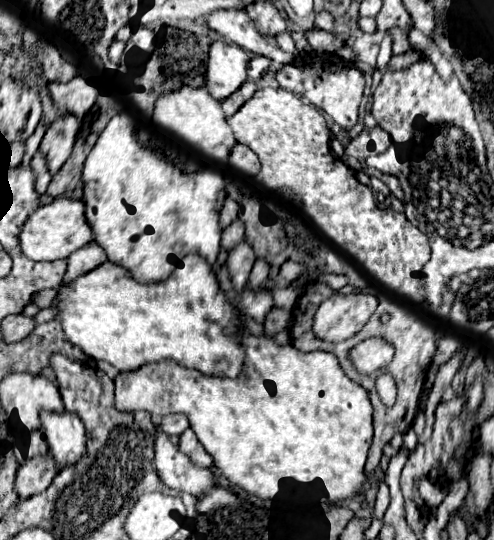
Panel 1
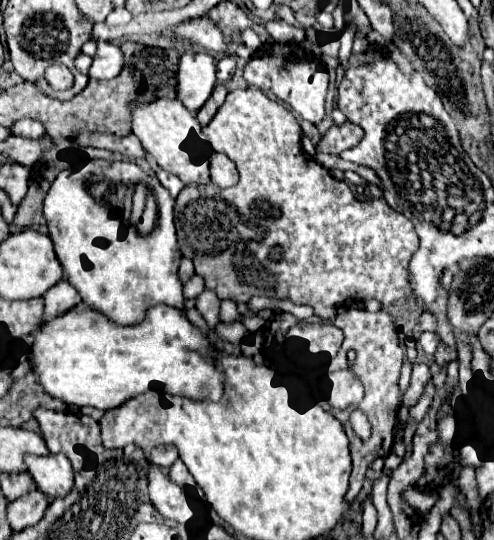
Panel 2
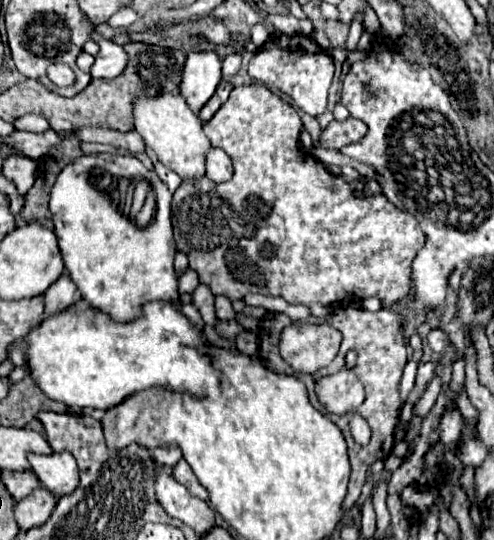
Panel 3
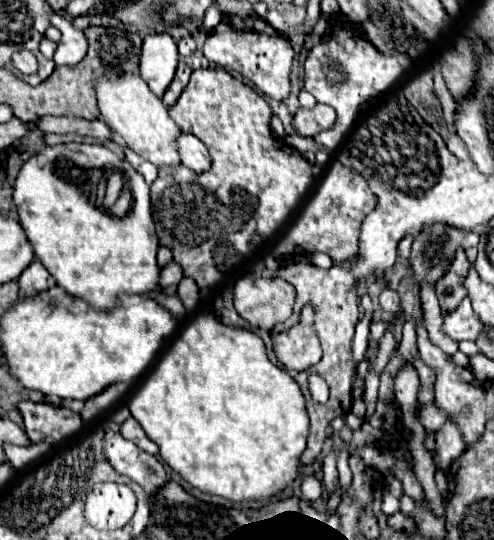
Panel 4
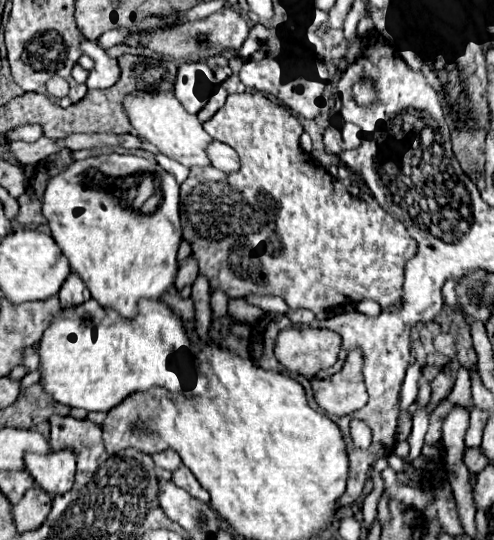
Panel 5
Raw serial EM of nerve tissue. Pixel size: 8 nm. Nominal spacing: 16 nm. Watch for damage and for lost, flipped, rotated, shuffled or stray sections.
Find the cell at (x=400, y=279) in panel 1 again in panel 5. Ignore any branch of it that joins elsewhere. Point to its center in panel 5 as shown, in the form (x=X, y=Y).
(x=286, y=223)

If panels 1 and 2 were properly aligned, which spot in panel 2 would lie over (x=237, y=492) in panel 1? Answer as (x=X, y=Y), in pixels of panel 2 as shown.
(x=226, y=530)

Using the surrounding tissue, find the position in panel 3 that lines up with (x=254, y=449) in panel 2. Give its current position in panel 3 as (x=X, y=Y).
(x=254, y=453)

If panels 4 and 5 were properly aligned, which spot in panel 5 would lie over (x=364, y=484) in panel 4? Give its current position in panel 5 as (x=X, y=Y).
(x=404, y=524)

